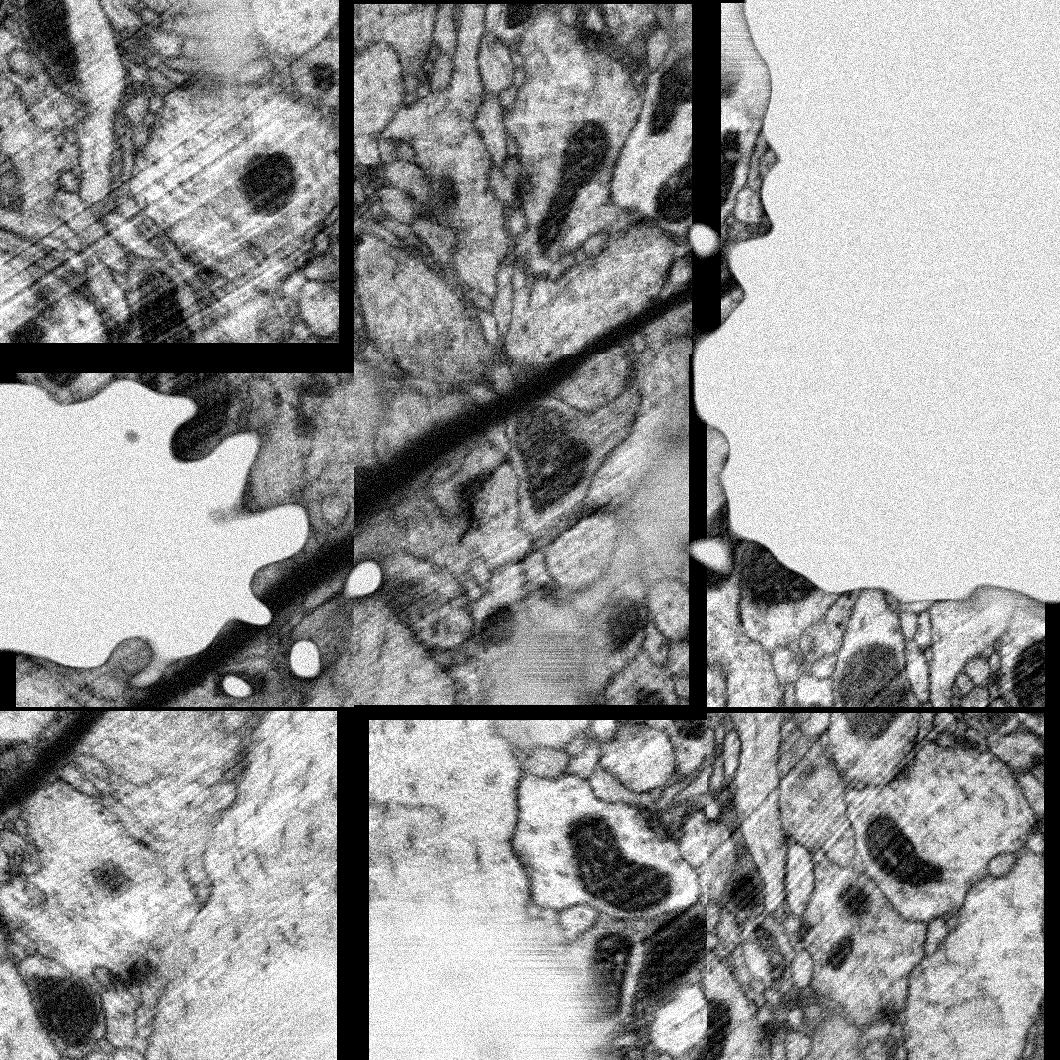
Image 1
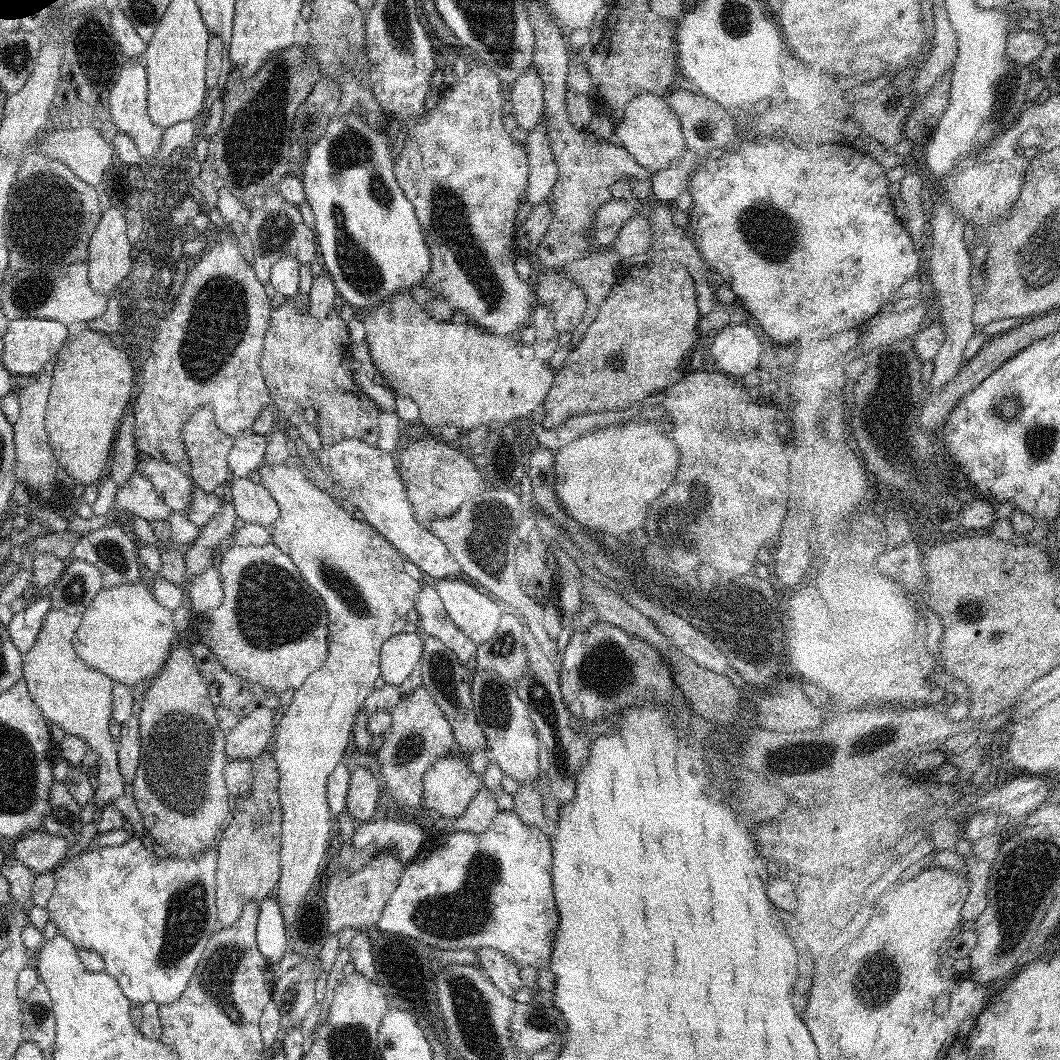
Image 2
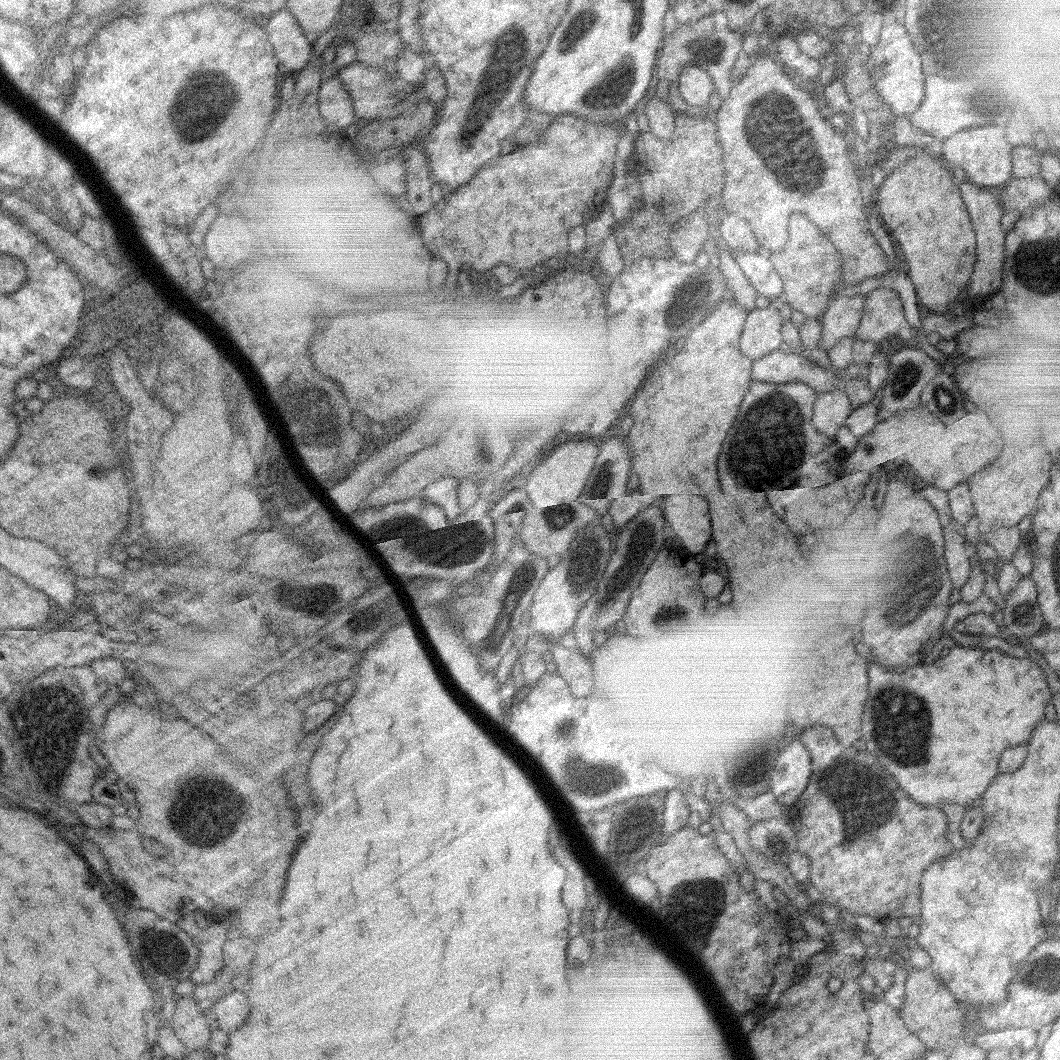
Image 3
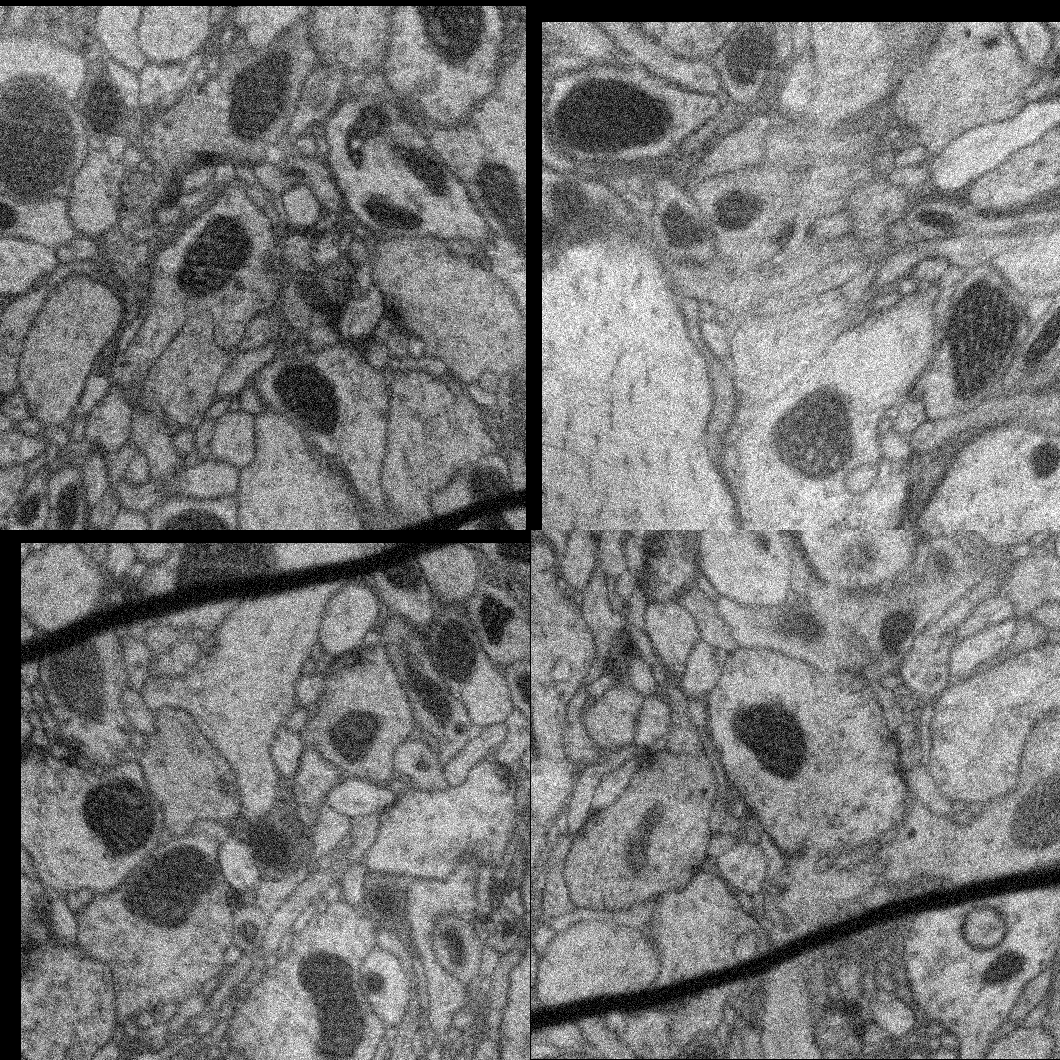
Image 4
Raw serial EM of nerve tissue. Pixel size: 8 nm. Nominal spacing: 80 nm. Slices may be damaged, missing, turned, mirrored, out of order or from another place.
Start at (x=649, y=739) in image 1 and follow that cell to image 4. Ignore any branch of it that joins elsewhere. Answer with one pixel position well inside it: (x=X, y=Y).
(x=411, y=758)

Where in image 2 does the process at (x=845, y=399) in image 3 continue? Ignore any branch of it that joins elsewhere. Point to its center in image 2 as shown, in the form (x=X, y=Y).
(x=203, y=591)

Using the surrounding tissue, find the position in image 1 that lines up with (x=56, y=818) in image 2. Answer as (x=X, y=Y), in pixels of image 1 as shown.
(x=1000, y=721)

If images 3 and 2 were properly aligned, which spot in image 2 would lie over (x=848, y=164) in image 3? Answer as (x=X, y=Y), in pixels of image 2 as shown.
(x=160, y=347)

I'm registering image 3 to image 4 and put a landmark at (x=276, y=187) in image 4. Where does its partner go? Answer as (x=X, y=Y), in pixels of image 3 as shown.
(x=717, y=63)

